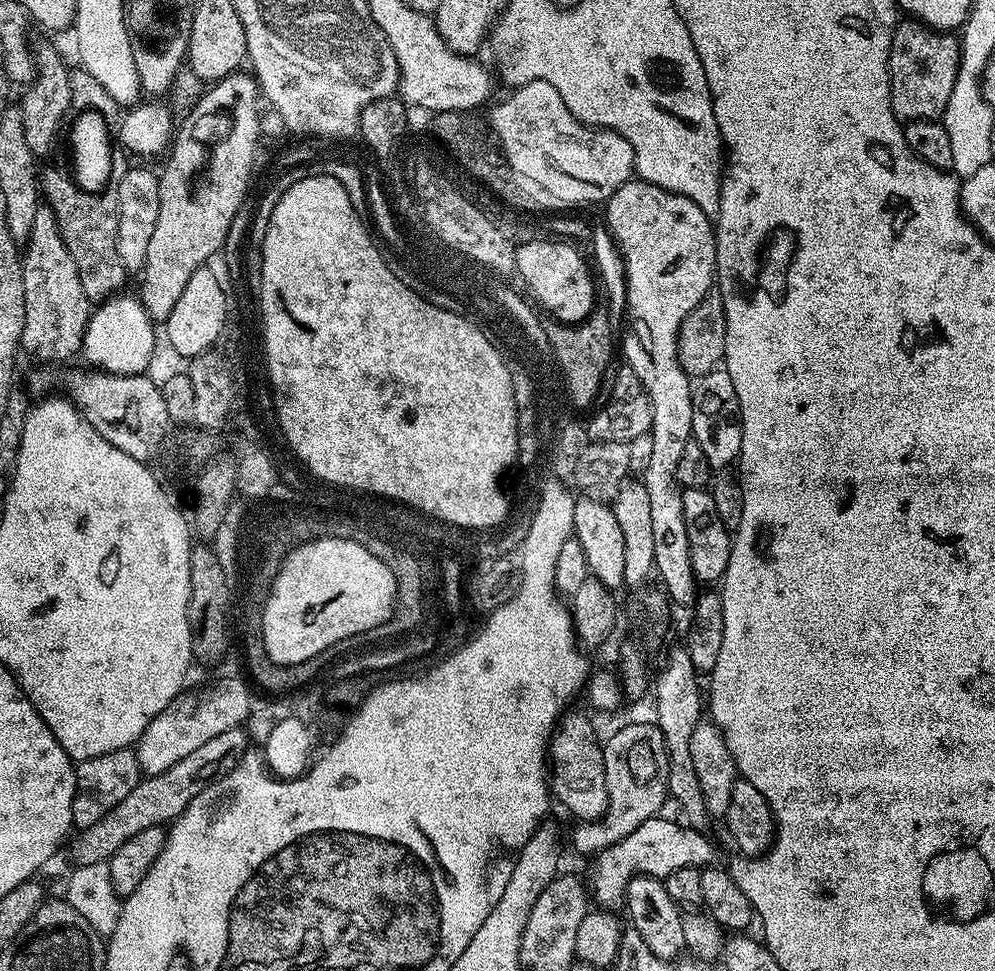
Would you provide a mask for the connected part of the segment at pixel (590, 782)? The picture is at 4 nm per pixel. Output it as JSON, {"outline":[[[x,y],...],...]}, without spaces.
{"outline":[[[569,711],[567,714],[560,717],[555,732],[552,733],[552,739],[546,749],[547,755],[550,757],[550,768],[552,764],[552,776],[550,775],[550,788],[554,793],[555,799],[556,796],[569,808],[570,811],[576,815],[575,819],[577,821],[597,821],[603,813],[607,810],[608,806],[608,796],[607,796],[607,778],[606,778],[606,766],[604,765],[604,749],[602,747],[601,741],[598,739],[596,741],[596,728],[583,716],[580,712]]]}

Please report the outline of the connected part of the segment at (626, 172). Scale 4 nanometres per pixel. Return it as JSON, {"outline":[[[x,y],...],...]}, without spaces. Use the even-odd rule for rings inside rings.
{"outline":[[[535,80],[529,84],[521,84],[515,90],[509,91],[508,98],[500,100],[498,110],[493,110],[495,115],[496,130],[504,141],[504,147],[508,149],[512,163],[516,168],[535,177],[540,184],[549,188],[566,200],[590,200],[599,205],[607,202],[614,190],[622,186],[628,180],[633,179],[636,163],[634,162],[634,150],[626,138],[622,138],[616,132],[597,130],[581,120],[575,120],[558,90],[550,86],[550,82]]]}

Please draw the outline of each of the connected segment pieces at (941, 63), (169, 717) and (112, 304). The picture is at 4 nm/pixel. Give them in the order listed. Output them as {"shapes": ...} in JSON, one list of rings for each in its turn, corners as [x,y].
{"shapes":[[[[901,19],[896,25],[896,33],[892,35],[888,69],[892,87],[892,109],[900,121],[943,117],[960,69],[959,39],[947,32],[927,28],[919,20]]],[[[220,680],[217,684],[208,684],[205,688],[185,690],[176,696],[146,726],[134,745],[136,758],[140,763],[140,771],[145,777],[162,774],[162,770],[170,770],[174,762],[182,762],[189,754],[194,754],[198,746],[210,742],[217,734],[226,734],[226,730],[241,727],[247,721],[254,701],[248,688],[240,680]]],[[[117,294],[101,303],[100,308],[91,313],[88,317],[88,329],[84,335],[84,347],[82,357],[84,356],[85,365],[95,366],[101,372],[113,372],[119,376],[139,376],[147,373],[150,356],[154,351],[154,346],[158,339],[158,332],[154,329],[154,321],[148,317],[148,312],[142,306],[142,302],[135,296],[124,296]]]]}

